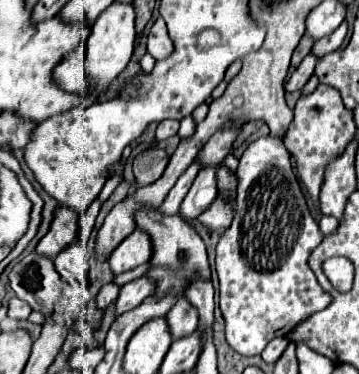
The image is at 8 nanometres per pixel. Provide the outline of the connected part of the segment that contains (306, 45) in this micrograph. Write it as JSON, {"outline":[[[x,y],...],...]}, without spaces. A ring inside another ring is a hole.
{"outline":[[[305,34],[305,36],[301,38],[299,46],[297,46],[297,48],[295,48],[295,52],[293,52],[293,60],[291,60],[291,64],[293,64],[293,66],[299,66],[299,64],[301,64],[301,60],[311,52],[313,42],[315,42],[315,40],[313,40],[309,34]]]}

